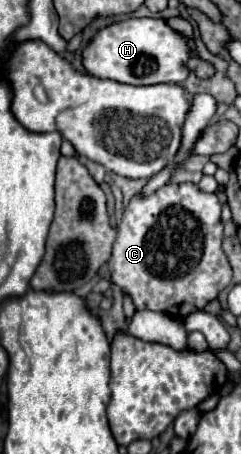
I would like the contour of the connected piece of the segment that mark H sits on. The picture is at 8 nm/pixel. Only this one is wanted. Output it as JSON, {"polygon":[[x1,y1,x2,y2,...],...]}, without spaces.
{"polygon":[[128,18,114,22,94,34,82,50,84,68,98,78,108,78,132,86,158,84,164,80,188,78,188,44,168,28,164,18]]}

